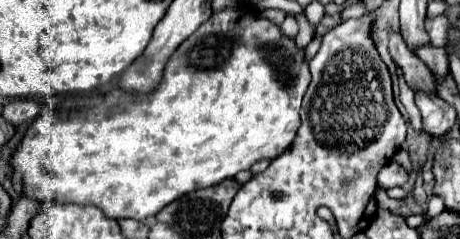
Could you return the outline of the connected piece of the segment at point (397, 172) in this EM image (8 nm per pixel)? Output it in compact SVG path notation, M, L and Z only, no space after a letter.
M389 161L387 165L383 165L381 171L377 173L377 185L379 185L379 189L385 189L385 191L391 187L405 185L407 179L409 179L407 171L401 165L397 165L395 161Z

